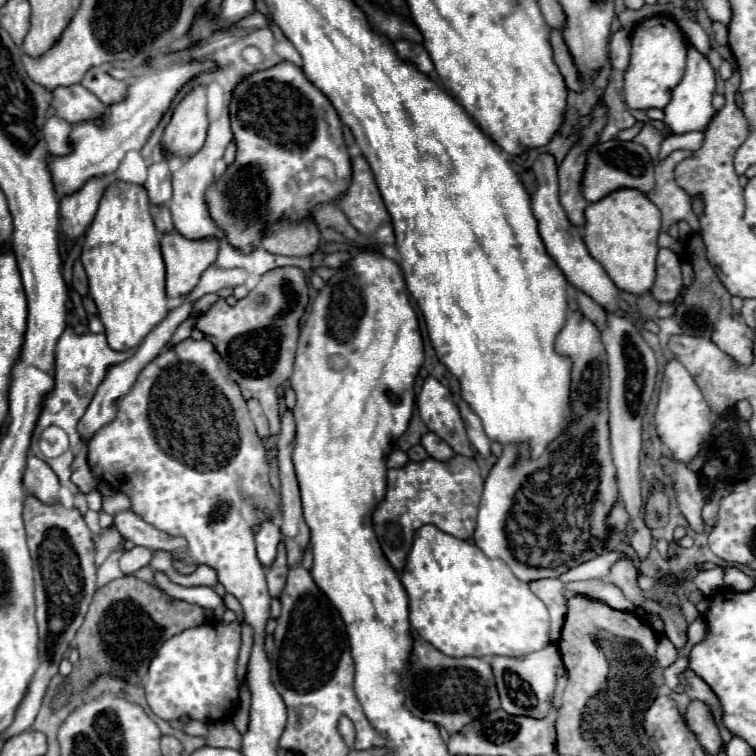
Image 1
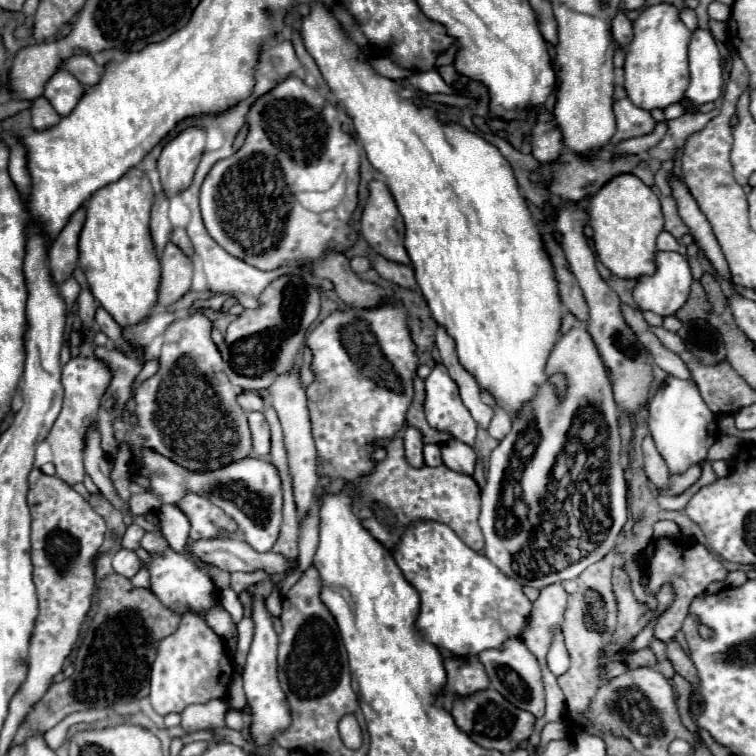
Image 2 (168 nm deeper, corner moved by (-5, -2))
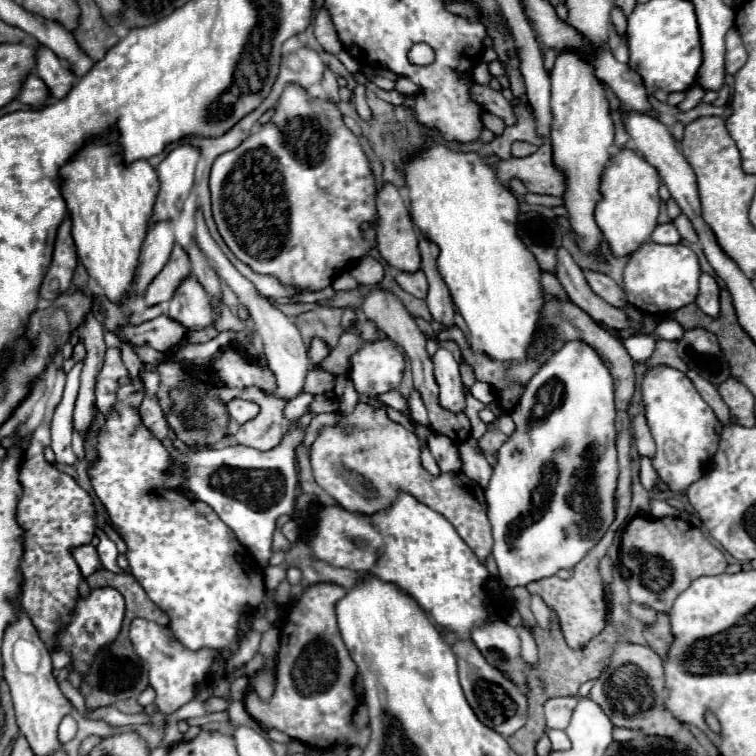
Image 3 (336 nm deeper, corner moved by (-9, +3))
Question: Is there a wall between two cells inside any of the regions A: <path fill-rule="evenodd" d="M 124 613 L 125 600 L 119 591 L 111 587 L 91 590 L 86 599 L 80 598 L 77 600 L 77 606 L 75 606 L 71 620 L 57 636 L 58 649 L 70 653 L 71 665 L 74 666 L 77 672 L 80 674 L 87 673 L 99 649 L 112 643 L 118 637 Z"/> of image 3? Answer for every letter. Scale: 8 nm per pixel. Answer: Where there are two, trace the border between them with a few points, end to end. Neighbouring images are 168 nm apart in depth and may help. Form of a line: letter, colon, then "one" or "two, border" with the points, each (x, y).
A: one

